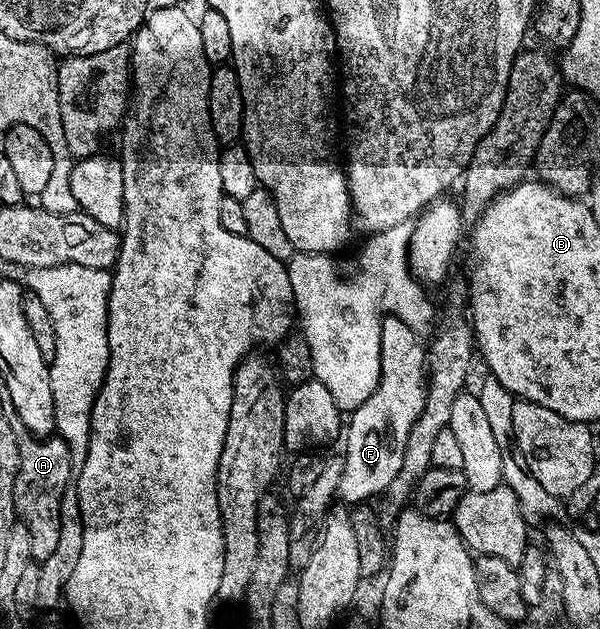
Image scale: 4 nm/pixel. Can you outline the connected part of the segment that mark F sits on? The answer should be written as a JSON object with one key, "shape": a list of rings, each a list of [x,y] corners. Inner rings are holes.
{"shape":[[[396,315],[384,316],[381,325],[381,371],[377,389],[363,401],[357,410],[350,414],[348,427],[346,424],[343,435],[345,449],[343,449],[343,469],[341,484],[338,486],[338,498],[347,505],[354,505],[362,501],[369,501],[373,496],[382,496],[393,483],[393,478],[401,471],[405,442],[424,409],[427,396],[426,383],[426,348],[421,345],[422,339],[411,326],[397,318]]]}

